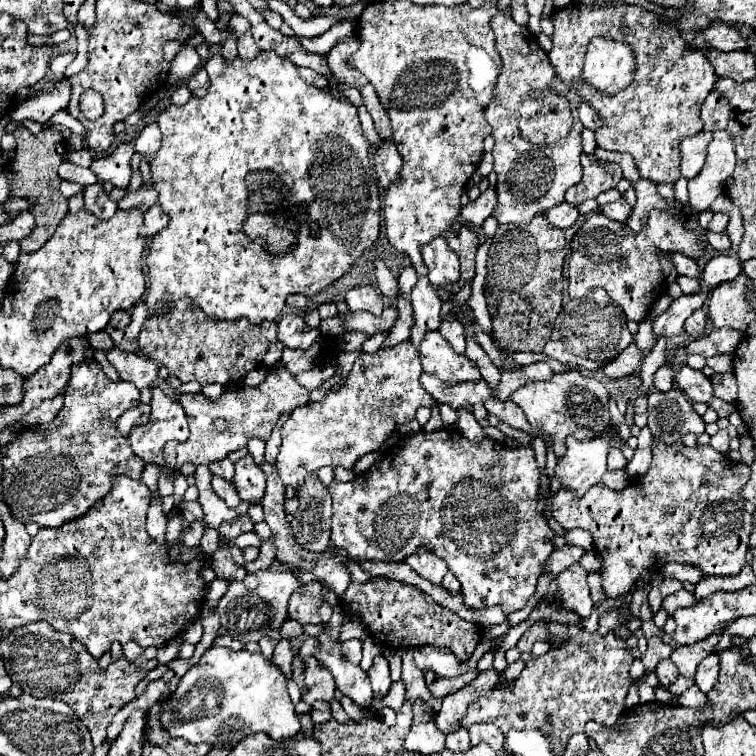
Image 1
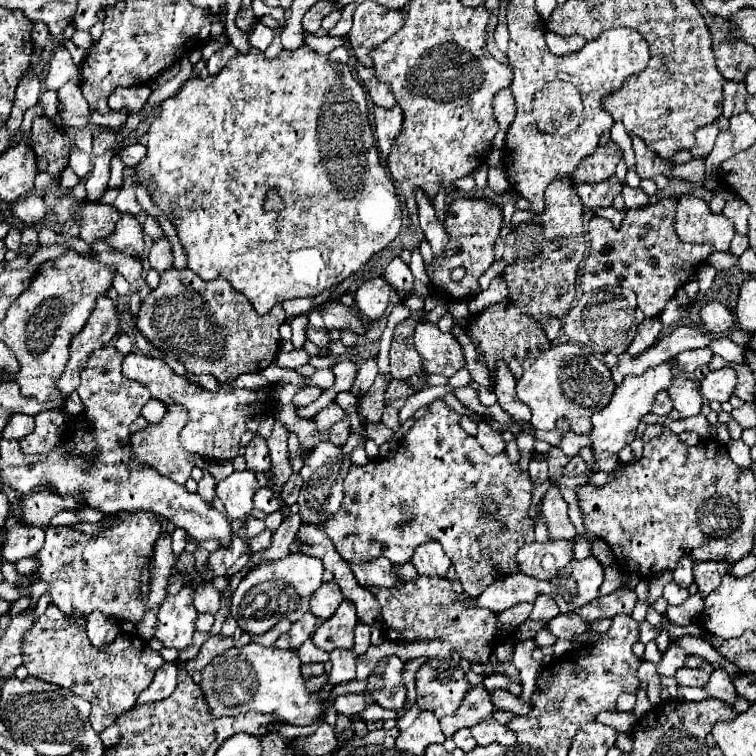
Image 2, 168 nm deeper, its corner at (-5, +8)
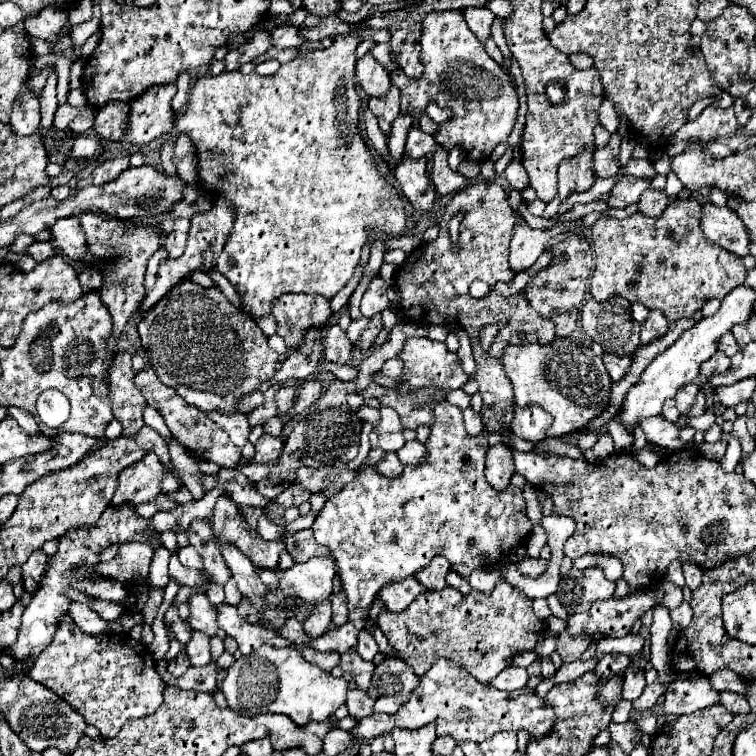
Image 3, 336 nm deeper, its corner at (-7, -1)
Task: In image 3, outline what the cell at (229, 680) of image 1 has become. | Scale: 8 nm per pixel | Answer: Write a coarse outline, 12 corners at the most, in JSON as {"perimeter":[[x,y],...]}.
{"perimeter":[[262,646],[222,680],[230,710],[330,718],[348,682]]}

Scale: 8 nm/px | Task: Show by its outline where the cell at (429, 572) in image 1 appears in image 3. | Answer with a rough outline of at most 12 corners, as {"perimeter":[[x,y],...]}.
{"perimeter":[[434,556],[416,578],[428,590],[442,590],[450,562]]}

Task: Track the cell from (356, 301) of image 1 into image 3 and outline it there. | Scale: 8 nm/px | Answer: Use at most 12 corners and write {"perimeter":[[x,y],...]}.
{"perimeter":[[374,278],[362,298],[362,314],[372,318],[388,308],[388,284]]}

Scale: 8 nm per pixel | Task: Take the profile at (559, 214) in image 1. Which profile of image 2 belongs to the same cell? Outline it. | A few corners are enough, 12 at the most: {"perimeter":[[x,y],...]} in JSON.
{"perimeter":[[616,175],[604,183],[580,183],[574,189],[582,205],[608,207],[624,183]]}

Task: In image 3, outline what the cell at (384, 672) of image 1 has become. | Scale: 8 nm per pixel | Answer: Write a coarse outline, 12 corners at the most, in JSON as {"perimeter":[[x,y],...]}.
{"perimeter":[[400,658],[376,666],[374,712],[394,714],[418,686]]}

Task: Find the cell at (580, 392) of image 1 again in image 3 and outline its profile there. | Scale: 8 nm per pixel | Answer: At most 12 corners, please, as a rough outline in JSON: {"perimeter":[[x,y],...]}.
{"perimeter":[[582,334],[508,346],[516,406],[584,430],[612,380]]}

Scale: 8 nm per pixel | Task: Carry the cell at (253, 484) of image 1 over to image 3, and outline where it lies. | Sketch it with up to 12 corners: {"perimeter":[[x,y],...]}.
{"perimeter":[[262,434],[256,442],[254,462],[274,464],[282,440]]}

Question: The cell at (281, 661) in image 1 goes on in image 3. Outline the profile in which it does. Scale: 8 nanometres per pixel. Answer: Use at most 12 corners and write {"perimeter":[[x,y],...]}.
{"perimeter":[[330,602],[318,604],[304,622],[304,632],[314,640],[332,622]]}

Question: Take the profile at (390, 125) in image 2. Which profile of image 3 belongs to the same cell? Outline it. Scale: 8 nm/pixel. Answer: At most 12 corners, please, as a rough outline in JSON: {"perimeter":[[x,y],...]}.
{"perimeter":[[392,86],[384,98],[370,98],[368,108],[388,138],[400,114],[400,92]]}

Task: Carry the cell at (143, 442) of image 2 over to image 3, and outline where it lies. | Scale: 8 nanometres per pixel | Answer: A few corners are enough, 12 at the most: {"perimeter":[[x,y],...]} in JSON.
{"perimeter":[[148,452],[120,472],[112,504],[158,496],[166,466]]}

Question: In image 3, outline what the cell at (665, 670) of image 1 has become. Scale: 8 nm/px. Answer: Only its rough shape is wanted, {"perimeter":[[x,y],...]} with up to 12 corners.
{"perimeter":[[730,670],[710,676],[714,690],[746,694],[746,680]]}

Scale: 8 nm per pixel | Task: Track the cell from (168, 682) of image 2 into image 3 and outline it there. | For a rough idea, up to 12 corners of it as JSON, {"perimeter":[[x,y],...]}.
{"perimeter":[[186,650],[168,664],[168,674],[178,678],[186,672],[190,662]]}

